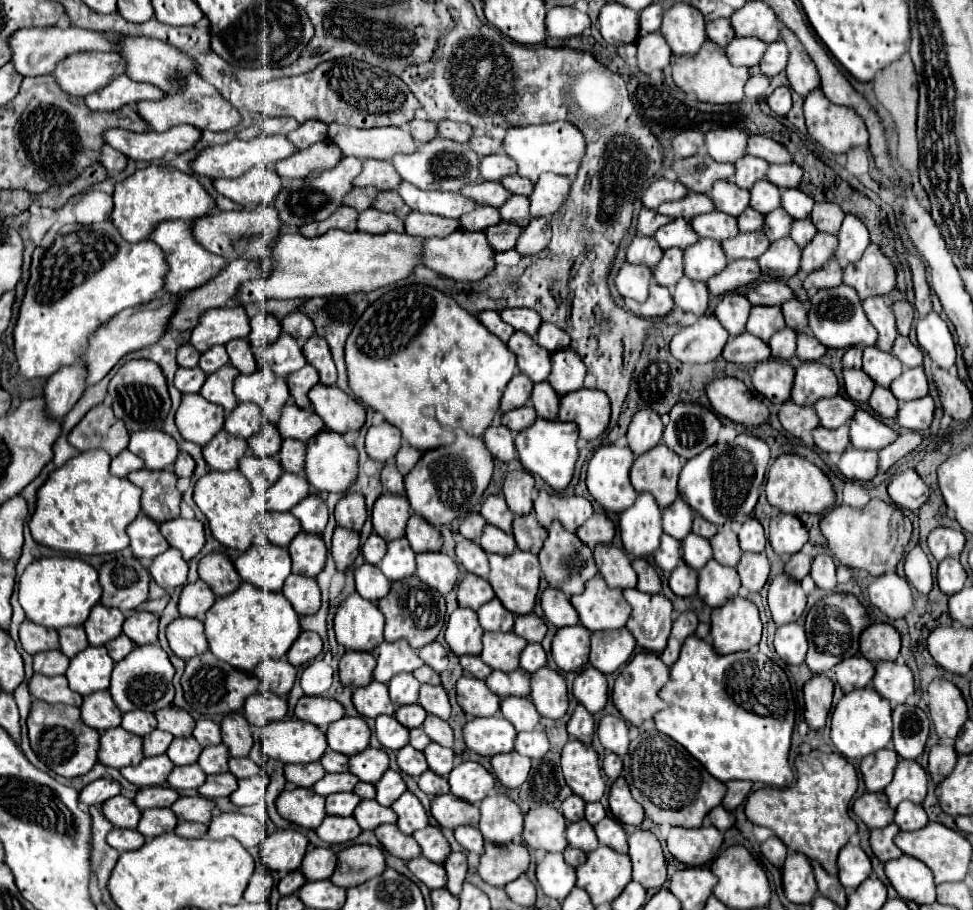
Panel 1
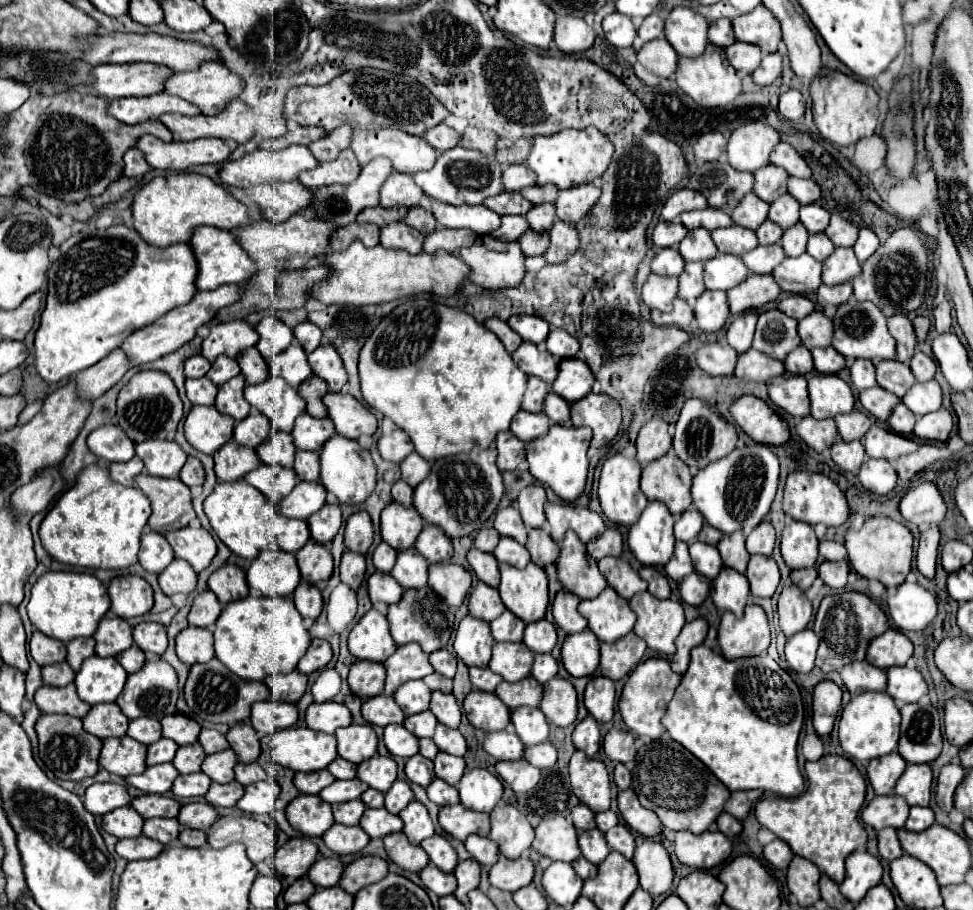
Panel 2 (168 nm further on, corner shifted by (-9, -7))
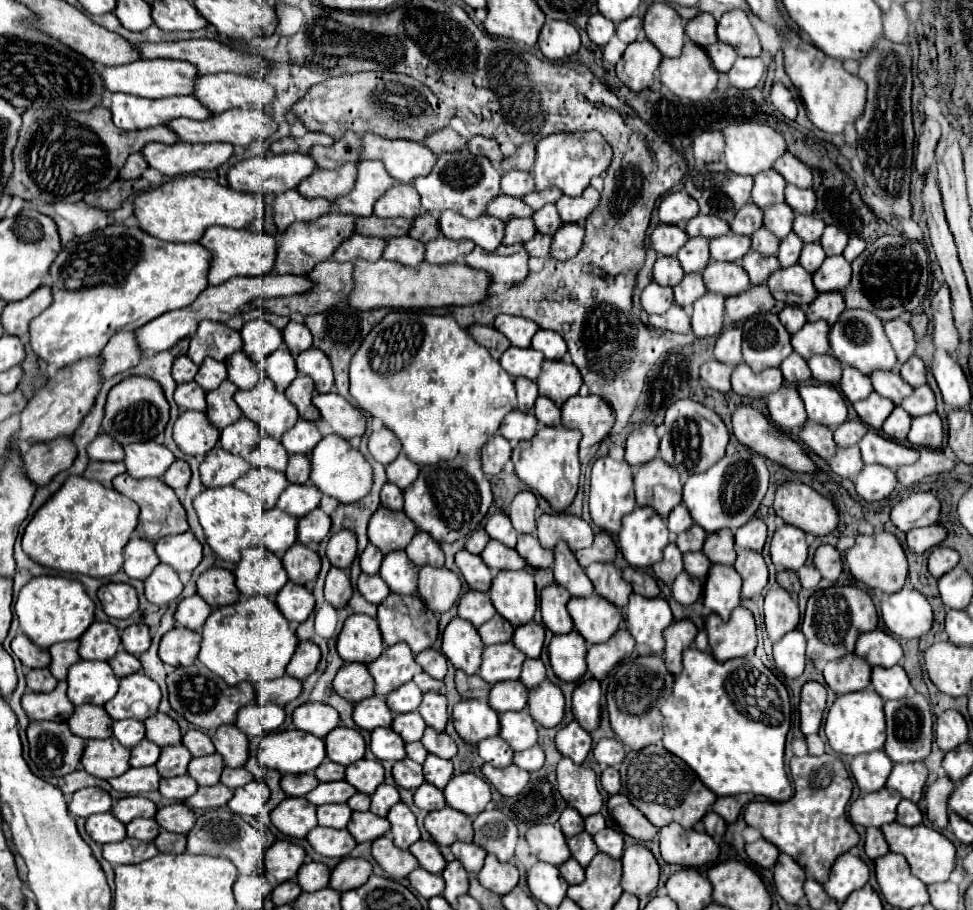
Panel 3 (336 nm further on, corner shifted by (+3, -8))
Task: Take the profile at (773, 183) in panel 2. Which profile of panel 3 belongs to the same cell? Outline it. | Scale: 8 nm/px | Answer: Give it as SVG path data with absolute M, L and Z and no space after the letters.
M768 169L764 173L758 173L754 177L752 201L760 209L764 209L764 207L768 207L772 203L782 203L784 201L784 187L786 187L786 181L778 171Z

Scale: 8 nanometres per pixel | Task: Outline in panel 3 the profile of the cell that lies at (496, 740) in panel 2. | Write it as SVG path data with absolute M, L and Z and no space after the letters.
M490 737L490 739L484 739L478 743L478 751L480 751L480 757L490 763L492 767L508 767L512 765L512 757L514 757L514 751L510 749L510 745L502 739L502 737Z

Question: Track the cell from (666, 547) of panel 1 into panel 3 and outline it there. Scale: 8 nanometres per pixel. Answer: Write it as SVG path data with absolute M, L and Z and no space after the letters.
M670 543L664 549L662 561L658 561L654 565L654 575L658 579L662 579L666 585L672 585L672 581L676 579L676 575L682 573L682 571L684 571L684 567L682 567L682 553L680 553L680 549L674 543Z

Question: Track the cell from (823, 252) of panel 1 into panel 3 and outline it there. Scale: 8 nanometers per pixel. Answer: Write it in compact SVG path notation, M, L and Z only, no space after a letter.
M842 255L826 257L822 267L814 273L814 287L824 293L824 291L842 291L846 289L848 281L852 275L850 263Z

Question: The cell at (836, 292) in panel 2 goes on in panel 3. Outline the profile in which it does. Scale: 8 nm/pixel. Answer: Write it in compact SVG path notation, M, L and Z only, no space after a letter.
M828 291L828 293L820 293L816 297L816 301L812 305L808 305L806 317L808 317L808 321L824 319L824 321L832 323L832 321L836 321L836 317L840 317L840 313L844 309L846 309L846 305L844 305L842 293Z

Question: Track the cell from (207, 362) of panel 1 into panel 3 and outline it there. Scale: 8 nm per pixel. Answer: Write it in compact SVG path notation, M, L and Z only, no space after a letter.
M206 357L204 363L200 365L200 371L196 373L194 381L204 389L204 391L212 391L216 387L220 387L220 383L226 379L226 365L212 359L212 357Z

